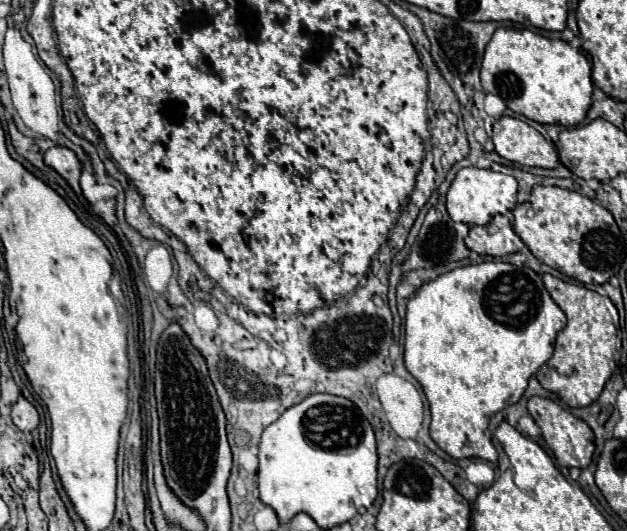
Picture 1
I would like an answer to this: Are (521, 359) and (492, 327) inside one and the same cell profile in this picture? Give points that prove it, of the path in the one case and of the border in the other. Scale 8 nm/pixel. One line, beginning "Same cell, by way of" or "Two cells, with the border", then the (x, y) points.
Same cell, by way of (496, 338)

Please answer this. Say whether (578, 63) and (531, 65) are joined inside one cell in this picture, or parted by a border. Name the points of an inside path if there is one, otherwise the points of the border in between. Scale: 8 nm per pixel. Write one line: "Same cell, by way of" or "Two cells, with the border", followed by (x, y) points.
Same cell, by way of (570, 76), (543, 80)

